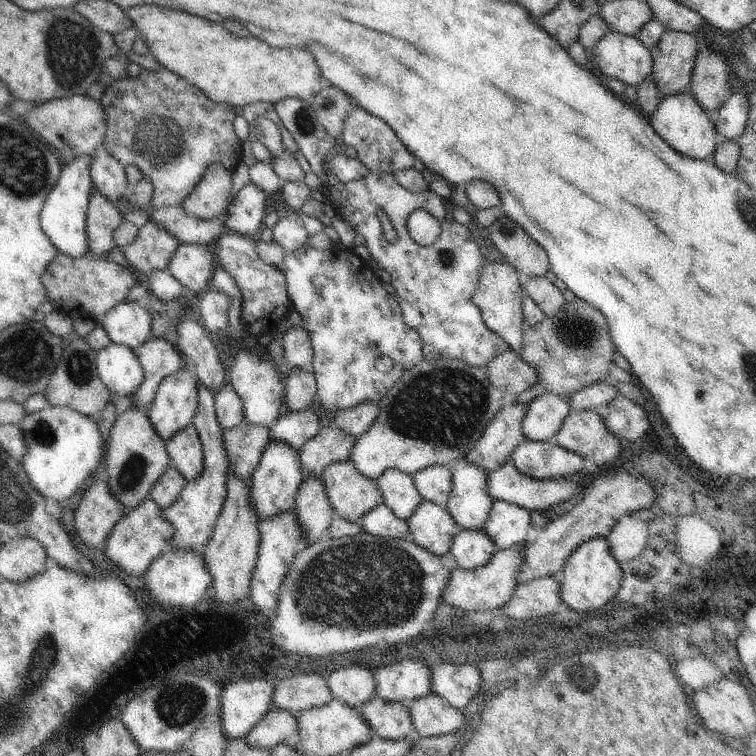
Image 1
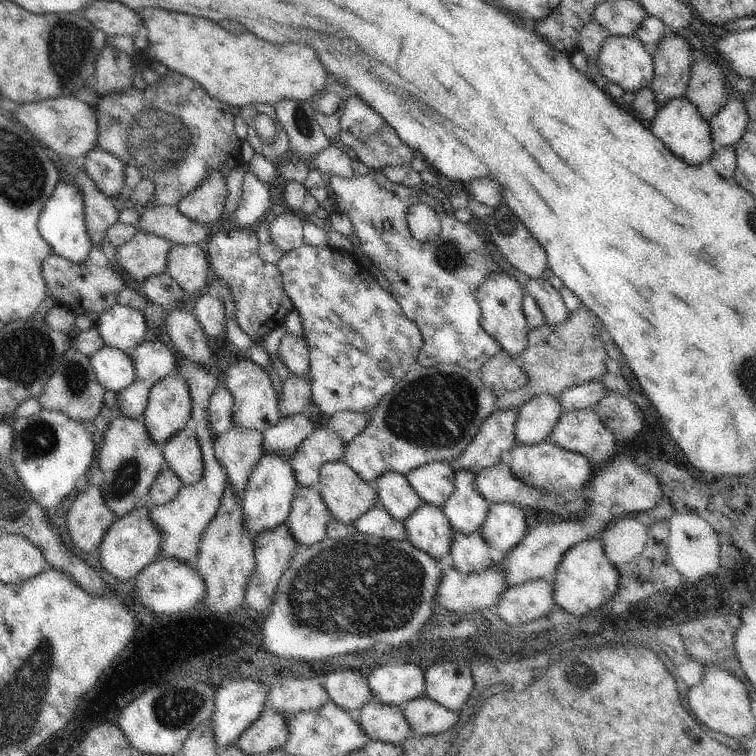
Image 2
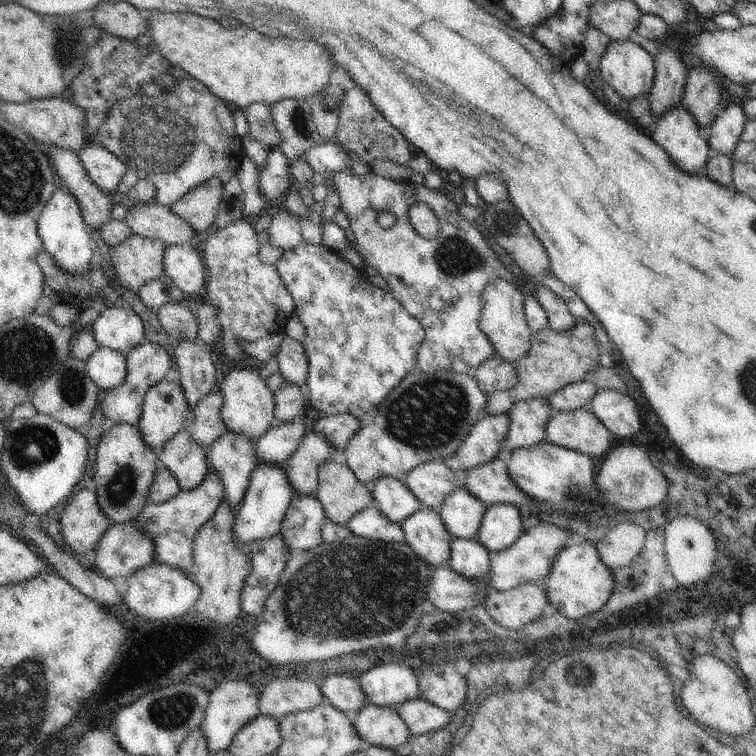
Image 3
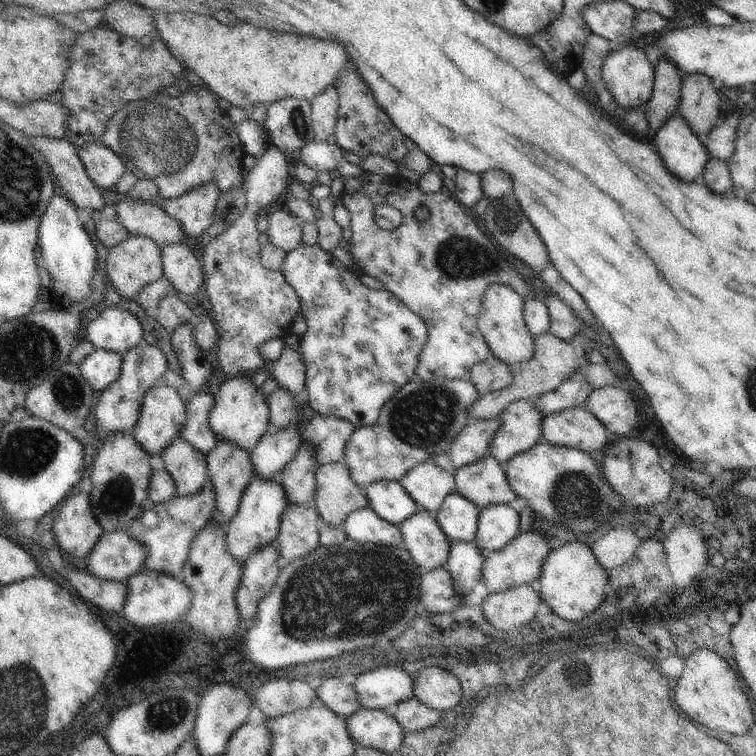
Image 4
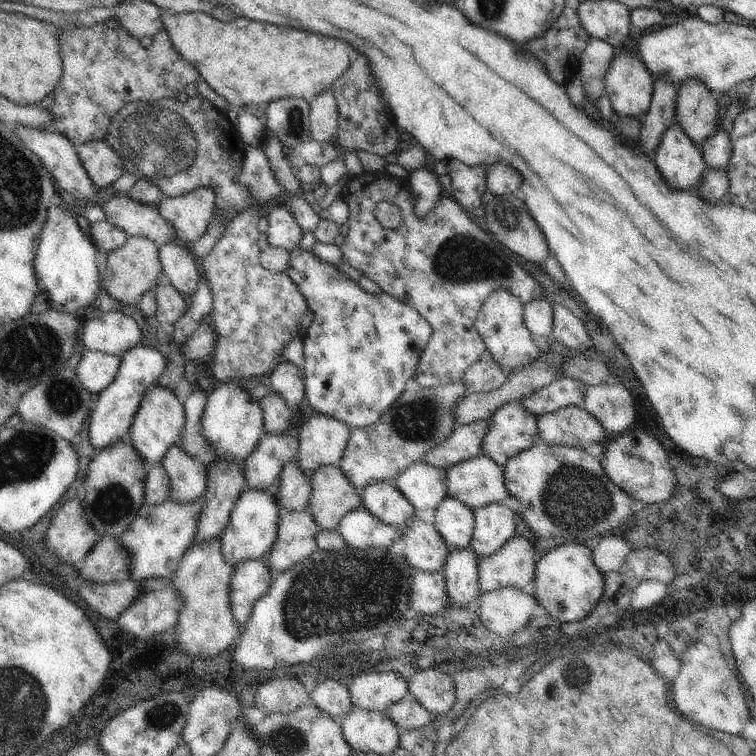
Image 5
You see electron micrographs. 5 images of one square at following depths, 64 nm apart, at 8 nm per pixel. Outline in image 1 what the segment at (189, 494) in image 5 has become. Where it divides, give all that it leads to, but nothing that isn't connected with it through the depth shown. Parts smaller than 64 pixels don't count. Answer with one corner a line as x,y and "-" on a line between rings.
194,424
180,430
167,441
166,450
170,454
171,465
176,466
187,481
194,480
202,474
204,452

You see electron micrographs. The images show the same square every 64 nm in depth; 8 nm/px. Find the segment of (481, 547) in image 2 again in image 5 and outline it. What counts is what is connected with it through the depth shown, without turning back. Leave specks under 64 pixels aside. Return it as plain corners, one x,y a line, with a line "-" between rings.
471,547
450,550
443,572
451,607
464,608
479,594
480,559

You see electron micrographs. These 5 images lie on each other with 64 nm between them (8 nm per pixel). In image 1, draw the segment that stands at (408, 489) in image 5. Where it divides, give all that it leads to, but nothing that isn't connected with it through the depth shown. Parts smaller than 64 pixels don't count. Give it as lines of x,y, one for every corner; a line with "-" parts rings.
447,465
429,466
413,474
412,480
420,490
423,500
432,500
445,508
453,487
451,467

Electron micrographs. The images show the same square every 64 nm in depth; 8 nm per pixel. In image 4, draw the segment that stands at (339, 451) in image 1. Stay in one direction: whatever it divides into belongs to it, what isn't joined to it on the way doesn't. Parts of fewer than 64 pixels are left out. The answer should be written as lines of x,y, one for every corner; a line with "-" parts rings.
303,442
296,456
276,476
289,504
306,504
312,500
316,494
316,471
319,466
314,446

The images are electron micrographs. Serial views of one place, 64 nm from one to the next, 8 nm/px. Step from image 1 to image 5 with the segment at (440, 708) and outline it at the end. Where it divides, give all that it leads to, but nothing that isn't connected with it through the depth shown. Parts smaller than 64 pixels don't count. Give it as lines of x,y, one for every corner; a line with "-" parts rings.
410,692
391,706
388,716
396,722
396,726
403,732
424,728
437,717
434,713
428,712
418,700
413,698

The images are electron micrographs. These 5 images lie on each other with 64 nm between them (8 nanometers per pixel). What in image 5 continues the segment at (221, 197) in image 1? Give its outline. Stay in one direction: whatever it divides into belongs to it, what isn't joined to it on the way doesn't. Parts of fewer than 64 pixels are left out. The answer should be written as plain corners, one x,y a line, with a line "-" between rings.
200,187
188,194
166,197
156,207
162,218
172,224
182,242
196,242
208,230
216,216
216,194
212,188

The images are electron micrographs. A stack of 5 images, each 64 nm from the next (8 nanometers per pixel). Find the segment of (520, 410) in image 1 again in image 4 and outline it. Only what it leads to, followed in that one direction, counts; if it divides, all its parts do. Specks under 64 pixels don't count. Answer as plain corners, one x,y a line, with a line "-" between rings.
500,416
477,419
462,430
448,452
434,456
432,459
434,464
438,464
450,473
455,473
464,466
482,460
489,455
488,446
494,440
500,426
502,426

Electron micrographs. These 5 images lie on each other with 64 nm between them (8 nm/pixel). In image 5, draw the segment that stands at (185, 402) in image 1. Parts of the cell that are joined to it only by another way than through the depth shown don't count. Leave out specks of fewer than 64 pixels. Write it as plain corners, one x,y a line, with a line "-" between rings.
154,386
152,391
144,395
127,439
134,446
134,450
142,456
144,462
161,462
171,446
179,444
185,424
184,406
176,394
170,388

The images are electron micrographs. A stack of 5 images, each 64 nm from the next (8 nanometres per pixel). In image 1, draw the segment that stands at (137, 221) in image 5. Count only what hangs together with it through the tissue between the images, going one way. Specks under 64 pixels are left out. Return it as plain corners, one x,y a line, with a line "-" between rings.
180,204
149,210
149,220
154,220
158,226
174,234
182,244
212,246
226,230
225,214
202,220
186,214

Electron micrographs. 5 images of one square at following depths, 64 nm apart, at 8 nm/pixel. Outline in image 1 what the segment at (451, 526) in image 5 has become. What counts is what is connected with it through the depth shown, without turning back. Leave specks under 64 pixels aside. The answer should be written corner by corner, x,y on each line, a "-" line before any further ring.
466,458
451,465
453,487
445,508
463,530
483,530
494,500
488,494
488,470

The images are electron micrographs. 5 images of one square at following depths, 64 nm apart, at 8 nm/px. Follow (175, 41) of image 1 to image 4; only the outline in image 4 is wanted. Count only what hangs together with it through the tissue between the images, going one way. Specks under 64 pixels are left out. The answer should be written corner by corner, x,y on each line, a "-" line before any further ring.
154,12
155,34
164,40
170,54
180,59
185,69
192,70
218,97
225,98
232,106
248,111
256,104
272,104
286,97
311,101
329,86
335,85
340,68
346,64
348,54
344,46
332,40
316,40
310,36
296,36
278,30
262,30
248,22
224,26
216,18
190,14
190,12

